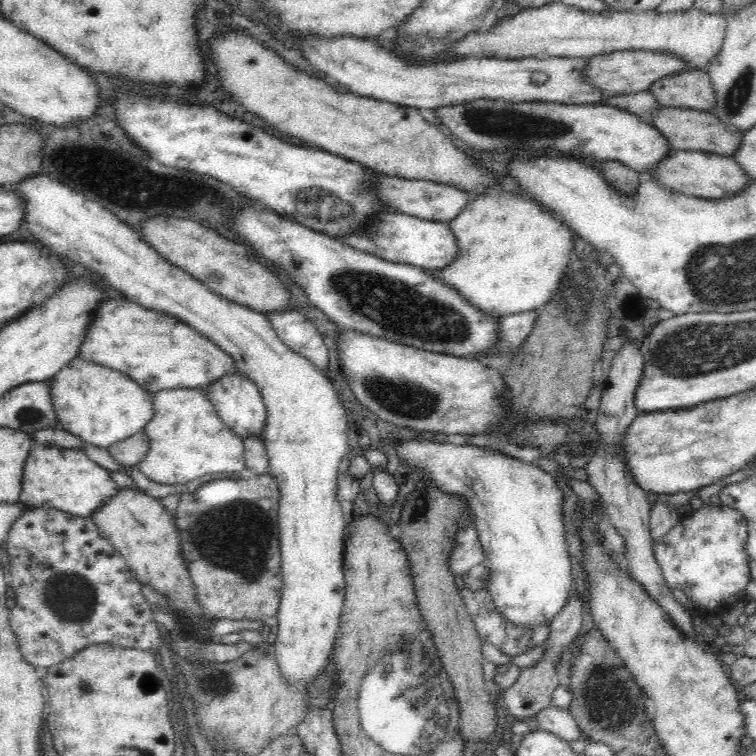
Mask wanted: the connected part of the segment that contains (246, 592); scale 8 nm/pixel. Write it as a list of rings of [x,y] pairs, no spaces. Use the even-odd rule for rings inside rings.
[[[250,468],[239,478],[224,476],[223,479],[211,479],[196,491],[172,493],[159,498],[178,529],[180,550],[194,585],[194,595],[200,603],[200,615],[204,619],[254,620],[269,627],[277,626],[276,612],[282,592],[278,490],[274,477],[258,474]]]

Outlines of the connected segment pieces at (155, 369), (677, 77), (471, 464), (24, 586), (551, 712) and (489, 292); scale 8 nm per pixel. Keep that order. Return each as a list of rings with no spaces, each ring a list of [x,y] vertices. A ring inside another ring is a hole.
[[[104,298],[98,302],[96,316],[86,326],[83,344],[76,352],[76,357],[121,372],[151,393],[175,388],[200,389],[224,374],[237,372],[234,359],[208,338],[196,333],[192,327],[178,321],[172,315],[148,310],[126,298],[122,300]]]
[[[692,69],[680,70],[674,74],[668,74],[656,82],[652,82],[646,91],[650,91],[658,104],[666,107],[694,109],[701,111],[708,111],[714,106],[714,89],[710,85],[710,75],[705,69]]]
[[[413,437],[404,439],[395,449],[400,458],[432,476],[440,490],[463,496],[467,500],[476,529],[476,540],[480,541],[484,551],[482,564],[485,567],[485,586],[488,587],[494,607],[504,615],[504,619],[514,627],[532,631],[551,622],[564,608],[572,592],[570,555],[564,541],[564,496],[555,475],[544,472],[532,463],[524,464],[514,457],[492,453],[470,444],[429,442]]]
[[[24,506],[23,513],[8,533],[6,550],[10,555],[7,578],[16,593],[16,605],[9,609],[9,623],[16,635],[22,659],[34,668],[48,668],[74,656],[84,646],[101,643],[158,654],[161,644],[169,642],[171,650],[178,650],[180,660],[188,662],[200,659],[202,662],[223,663],[248,653],[250,645],[244,641],[217,644],[186,636],[182,632],[172,633],[171,637],[167,635],[167,640],[162,639],[153,611],[140,591],[140,583],[134,578],[124,557],[100,535],[92,517],[66,514],[52,507]]]
[[[552,705],[536,712],[530,722],[532,726],[551,731],[568,742],[584,736],[569,710],[561,710]]]
[[[493,191],[478,195],[448,224],[459,251],[449,266],[432,272],[433,278],[454,287],[472,307],[495,319],[507,314],[538,311],[554,297],[569,268],[570,252],[573,250],[570,230],[560,218],[550,216],[527,197]]]

